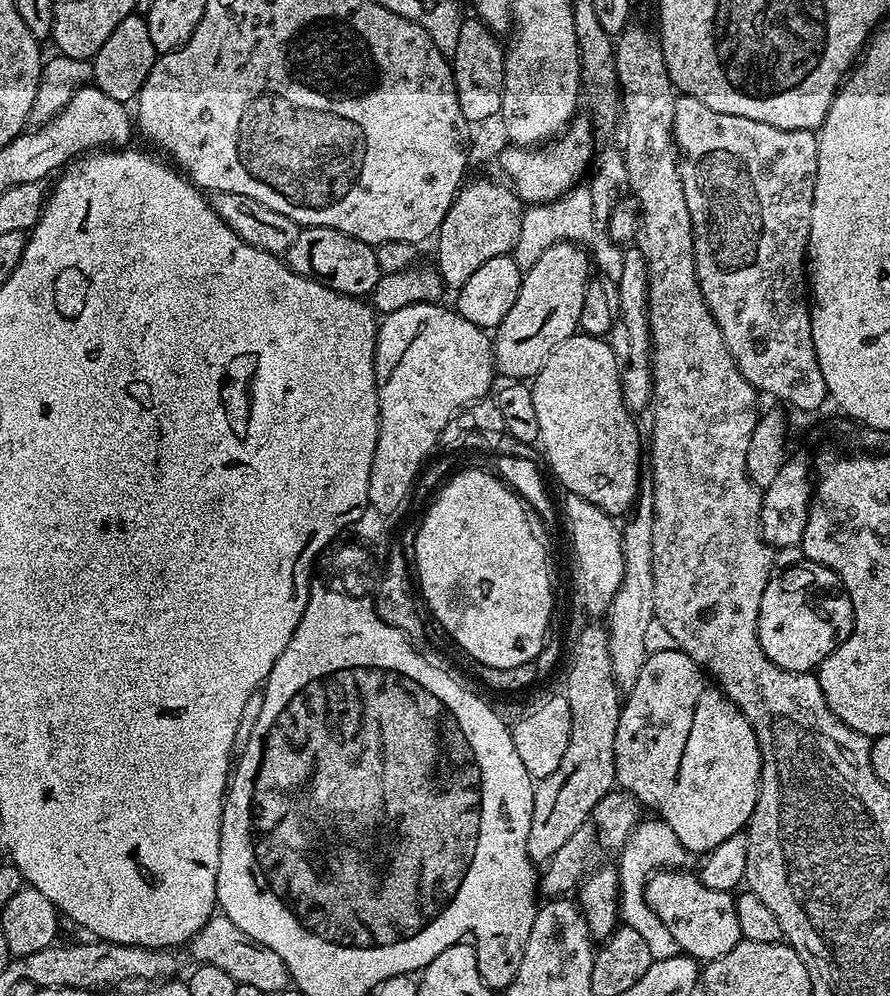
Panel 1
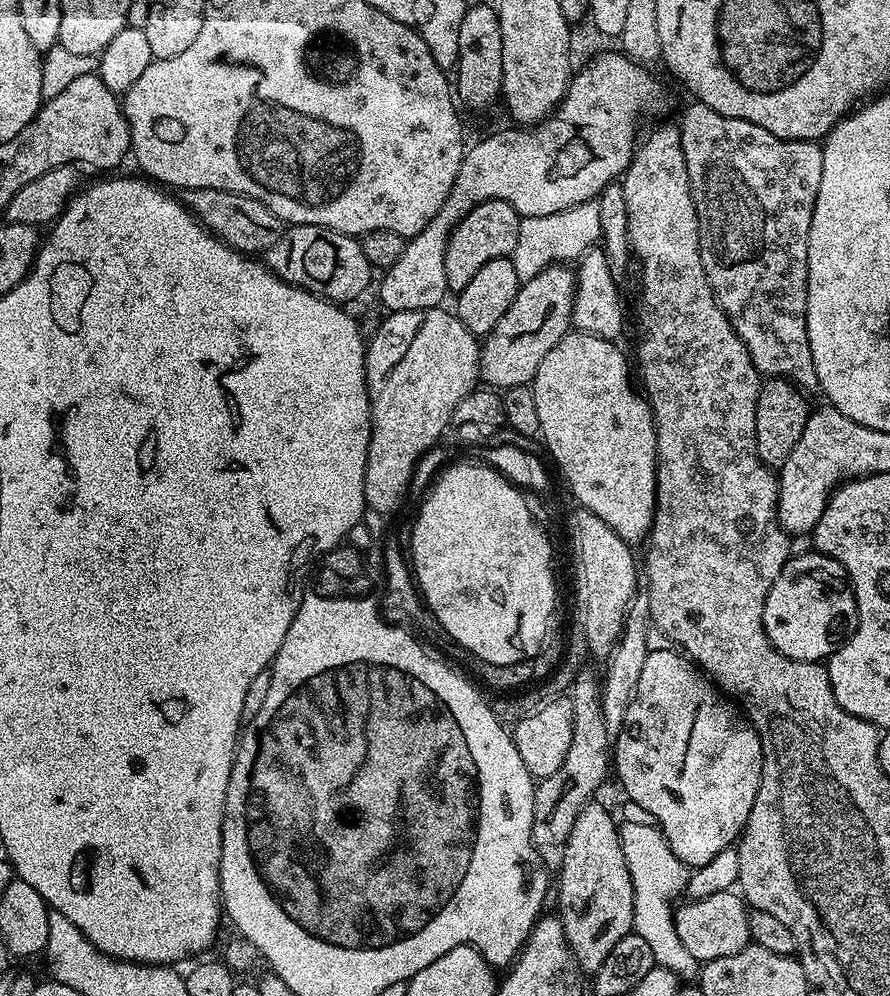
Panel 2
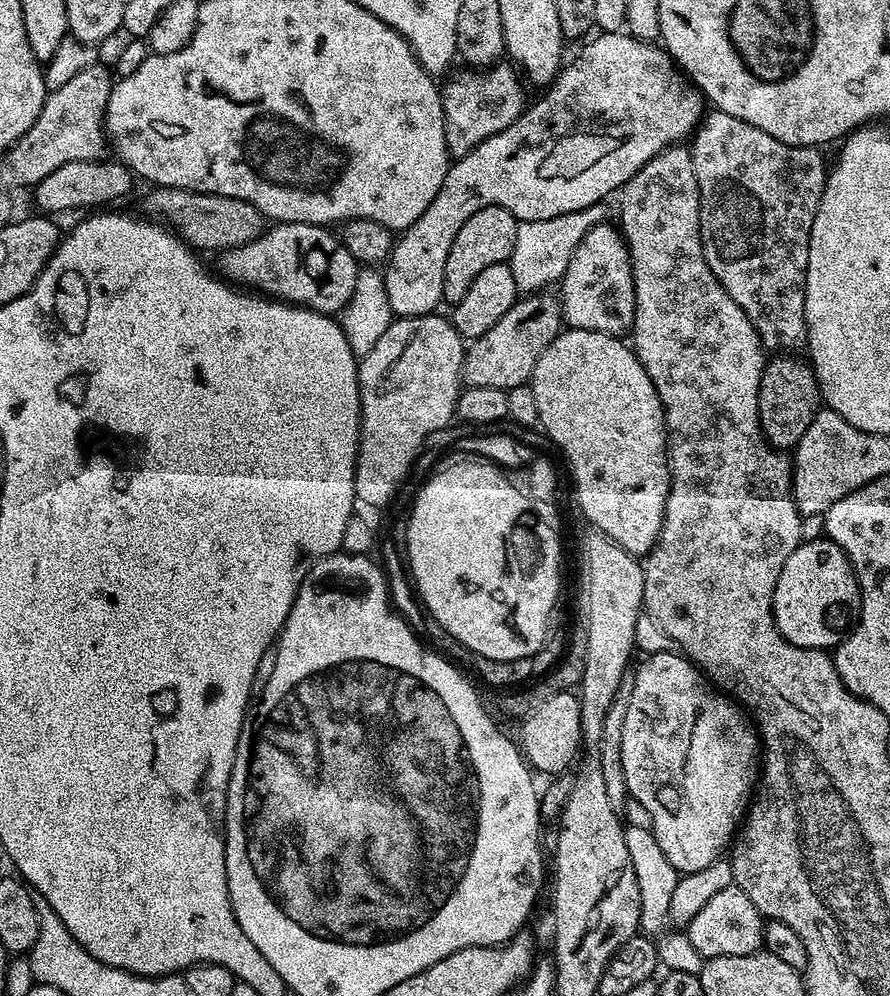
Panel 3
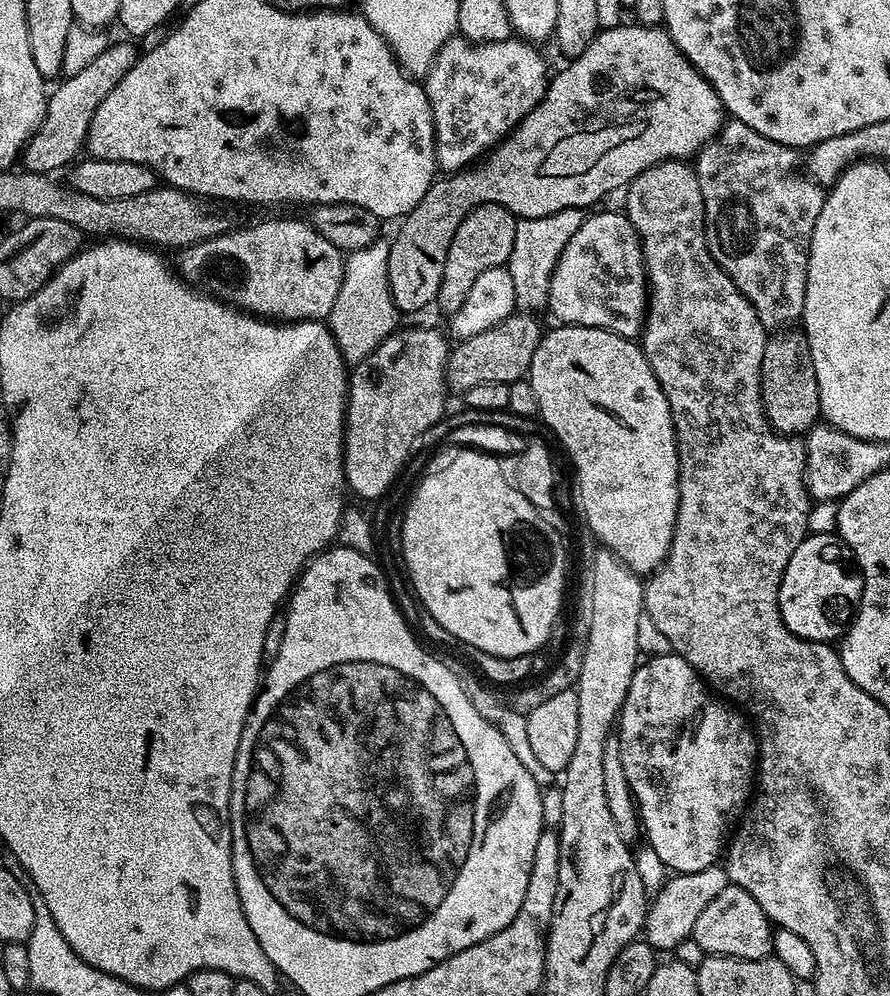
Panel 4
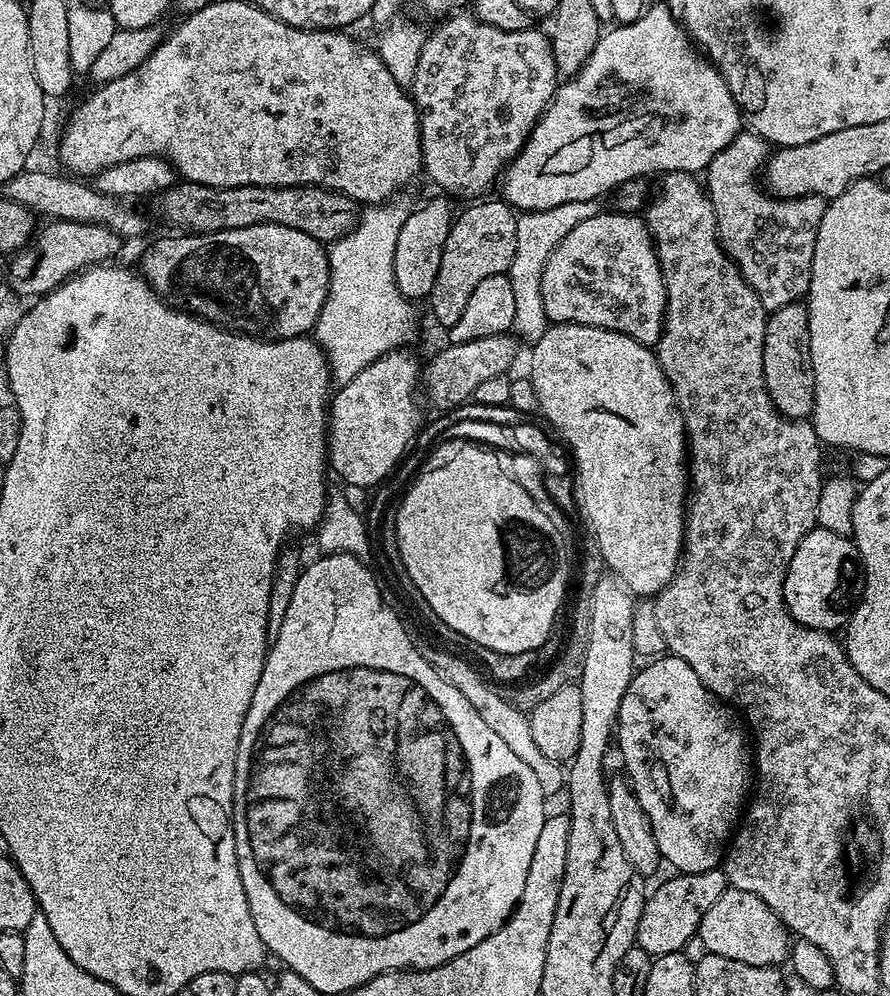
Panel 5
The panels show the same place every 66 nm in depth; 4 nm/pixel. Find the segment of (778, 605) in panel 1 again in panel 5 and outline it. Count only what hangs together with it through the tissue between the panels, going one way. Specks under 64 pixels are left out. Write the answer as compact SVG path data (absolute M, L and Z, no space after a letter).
M817 526L798 542L798 550L794 550L794 558L790 558L784 583L784 604L797 624L839 633L839 628L841 631L852 617L852 609L863 590L860 554L847 535Z

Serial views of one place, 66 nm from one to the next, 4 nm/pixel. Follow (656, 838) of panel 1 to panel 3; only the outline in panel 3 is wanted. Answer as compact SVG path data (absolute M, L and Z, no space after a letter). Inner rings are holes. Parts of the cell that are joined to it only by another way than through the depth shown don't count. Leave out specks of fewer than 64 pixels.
M627 825L624 830L626 848L633 863L634 874L638 880L640 902L640 927L645 935L656 938L656 949L659 952L661 965L671 972L694 973L699 975L703 968L704 958L694 949L685 933L668 932L664 930L670 926L669 908L670 898L673 897L674 888L677 886L680 874L670 864L670 860L663 854L661 846L654 838L651 829L642 826ZM643 826L643 827L642 827ZM660 935L662 935L660 937Z

